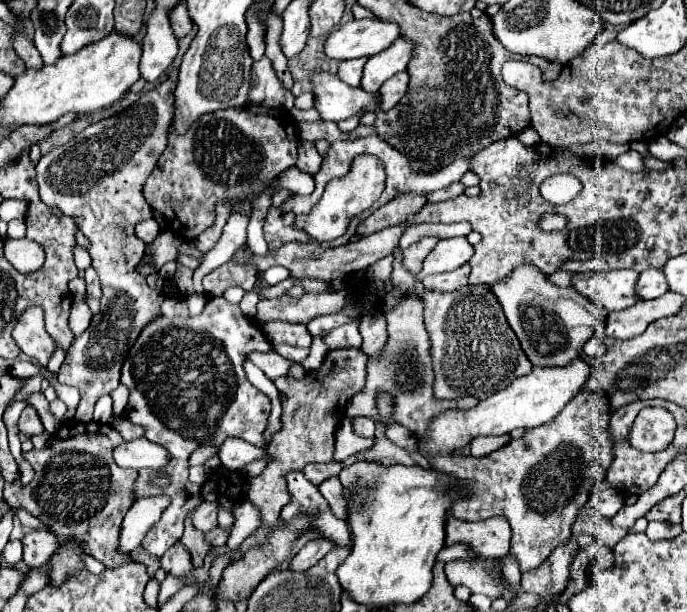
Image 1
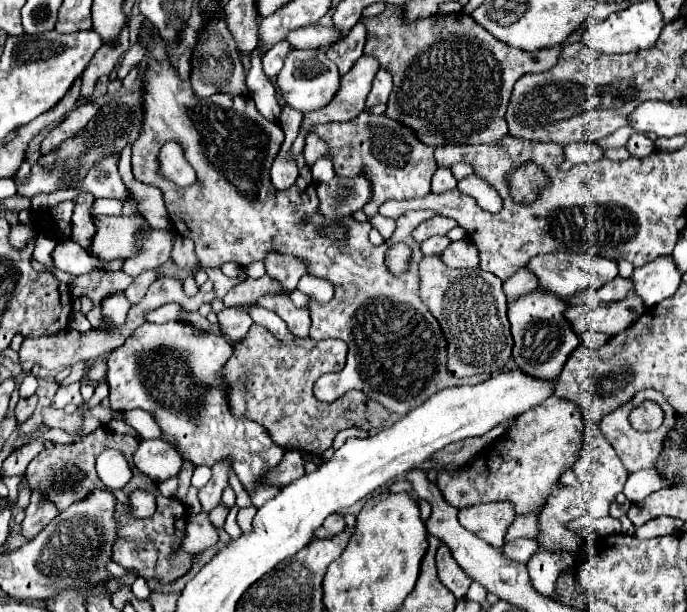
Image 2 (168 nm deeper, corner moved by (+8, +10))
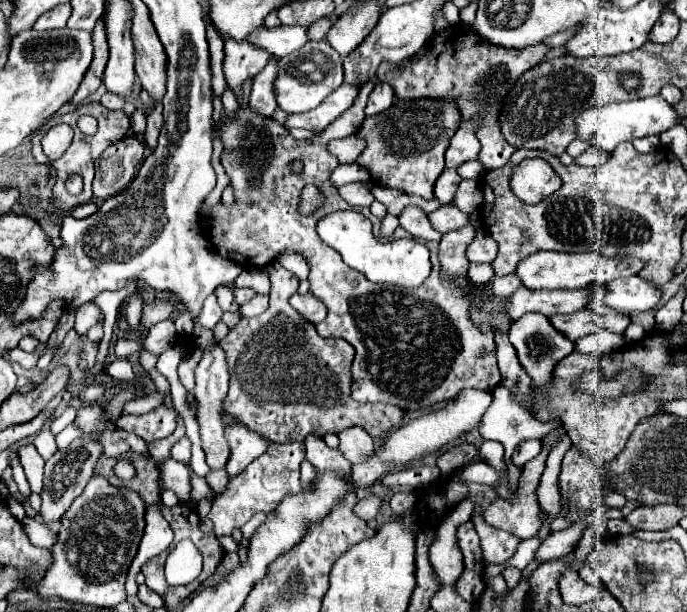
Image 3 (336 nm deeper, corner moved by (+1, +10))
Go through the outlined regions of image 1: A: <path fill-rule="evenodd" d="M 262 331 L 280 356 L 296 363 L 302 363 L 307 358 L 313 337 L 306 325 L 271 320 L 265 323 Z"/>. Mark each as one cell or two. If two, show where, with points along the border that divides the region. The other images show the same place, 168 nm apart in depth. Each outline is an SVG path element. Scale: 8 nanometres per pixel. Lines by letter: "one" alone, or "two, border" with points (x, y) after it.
A: two, border (275, 347), (281, 343), (288, 343), (308, 349)

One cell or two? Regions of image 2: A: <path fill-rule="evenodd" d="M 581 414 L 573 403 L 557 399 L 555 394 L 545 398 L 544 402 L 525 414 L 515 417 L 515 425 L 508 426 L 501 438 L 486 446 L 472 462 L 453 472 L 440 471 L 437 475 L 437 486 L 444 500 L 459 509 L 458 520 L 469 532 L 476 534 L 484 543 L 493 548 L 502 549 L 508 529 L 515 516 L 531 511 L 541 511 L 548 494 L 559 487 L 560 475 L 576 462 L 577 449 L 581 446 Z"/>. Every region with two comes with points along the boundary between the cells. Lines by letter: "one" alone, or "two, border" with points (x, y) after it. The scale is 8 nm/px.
A: two, border (459, 509), (474, 505), (479, 501), (508, 500), (514, 504), (517, 514)

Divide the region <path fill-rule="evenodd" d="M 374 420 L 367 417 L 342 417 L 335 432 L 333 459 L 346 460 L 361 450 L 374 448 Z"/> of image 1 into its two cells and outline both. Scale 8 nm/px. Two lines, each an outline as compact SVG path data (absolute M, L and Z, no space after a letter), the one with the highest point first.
M342 417L335 432L335 449L333 459L338 461L346 460L350 455L354 455L361 450L374 448L373 438L360 437L356 435L348 417Z
M355 417L351 419L351 423L356 435L373 438L375 440L375 423L373 419L367 417Z

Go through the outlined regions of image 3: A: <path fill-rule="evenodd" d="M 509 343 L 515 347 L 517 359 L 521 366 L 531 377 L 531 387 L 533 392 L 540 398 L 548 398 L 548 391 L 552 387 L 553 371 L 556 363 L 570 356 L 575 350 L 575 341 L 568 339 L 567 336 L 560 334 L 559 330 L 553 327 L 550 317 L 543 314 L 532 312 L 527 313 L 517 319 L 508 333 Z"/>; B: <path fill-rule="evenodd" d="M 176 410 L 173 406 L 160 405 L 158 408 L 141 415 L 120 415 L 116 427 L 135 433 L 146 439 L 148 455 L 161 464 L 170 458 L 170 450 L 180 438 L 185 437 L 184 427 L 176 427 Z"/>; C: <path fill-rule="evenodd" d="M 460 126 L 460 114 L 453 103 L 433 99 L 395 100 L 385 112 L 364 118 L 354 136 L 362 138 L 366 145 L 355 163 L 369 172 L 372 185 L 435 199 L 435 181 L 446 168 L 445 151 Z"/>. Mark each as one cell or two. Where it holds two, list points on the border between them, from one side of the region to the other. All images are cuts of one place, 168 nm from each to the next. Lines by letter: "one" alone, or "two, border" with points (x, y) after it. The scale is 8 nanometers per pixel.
A: one
B: two, border (175, 426), (171, 433), (165, 437), (147, 440)
C: one

